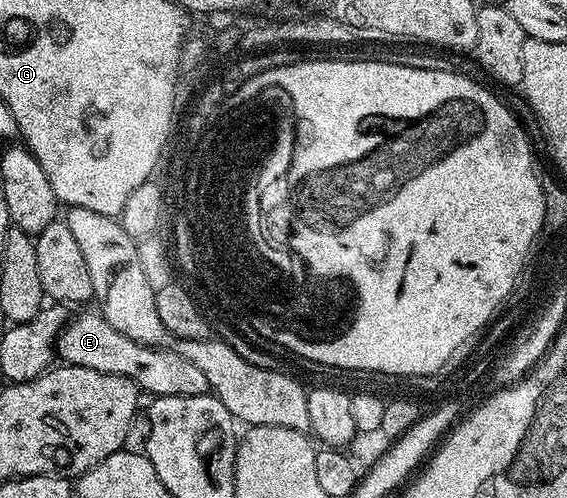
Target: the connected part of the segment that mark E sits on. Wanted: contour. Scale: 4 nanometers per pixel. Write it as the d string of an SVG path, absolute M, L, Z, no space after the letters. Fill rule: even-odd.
M100 311L85 312L82 316L77 316L68 321L61 330L61 335L57 337L55 352L58 357L62 356L65 364L74 364L75 366L83 366L87 370L99 370L103 374L115 374L116 376L126 376L128 380L134 380L138 389L142 393L150 392L150 397L159 396L182 396L183 398L191 398L192 396L203 396L209 392L209 383L207 377L199 370L199 366L195 366L191 362L187 362L187 358L183 358L176 350L169 348L148 348L146 344L135 342L131 338L127 338L123 334L119 334L119 330L115 330L115 326L111 326L101 317Z

